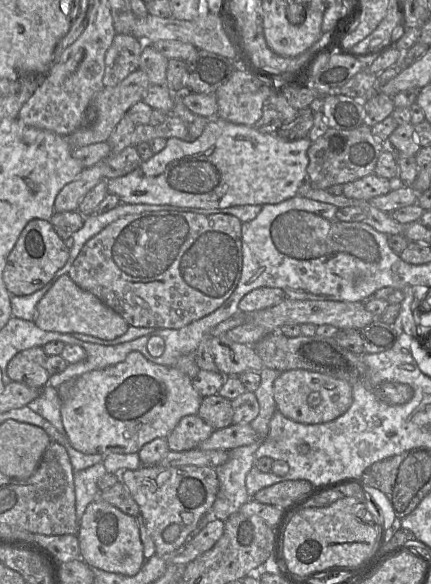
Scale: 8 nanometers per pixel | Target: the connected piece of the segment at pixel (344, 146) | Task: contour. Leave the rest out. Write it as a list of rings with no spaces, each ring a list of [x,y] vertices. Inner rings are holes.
[[[365,124],[353,130],[328,128],[321,138],[312,142],[307,151],[307,180],[312,186],[325,190],[332,185],[345,184],[372,174],[384,150],[383,143],[373,137],[371,127]]]

